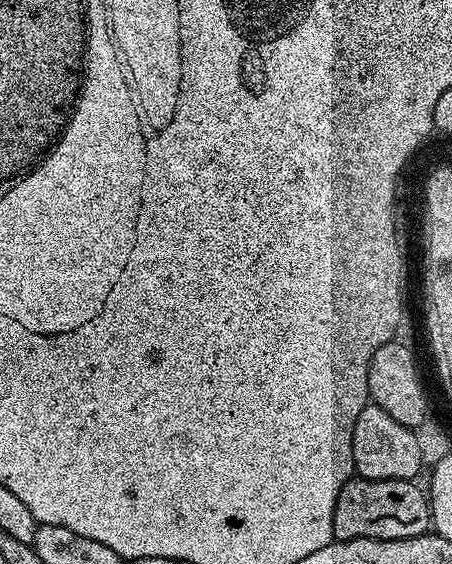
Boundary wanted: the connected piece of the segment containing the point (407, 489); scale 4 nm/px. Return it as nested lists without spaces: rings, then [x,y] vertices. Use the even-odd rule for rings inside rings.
[[[352,479],[341,487],[333,511],[333,538],[337,541],[352,541],[368,537],[380,543],[390,543],[393,539],[419,537],[432,528],[431,503],[426,492],[423,493],[410,481],[368,481]]]

